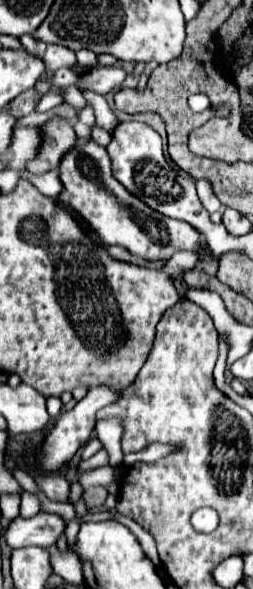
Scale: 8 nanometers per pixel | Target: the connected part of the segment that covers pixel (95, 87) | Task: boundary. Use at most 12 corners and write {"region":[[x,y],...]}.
{"region":[[98,66],[78,78],[80,90],[108,94],[122,86],[126,72]]}

